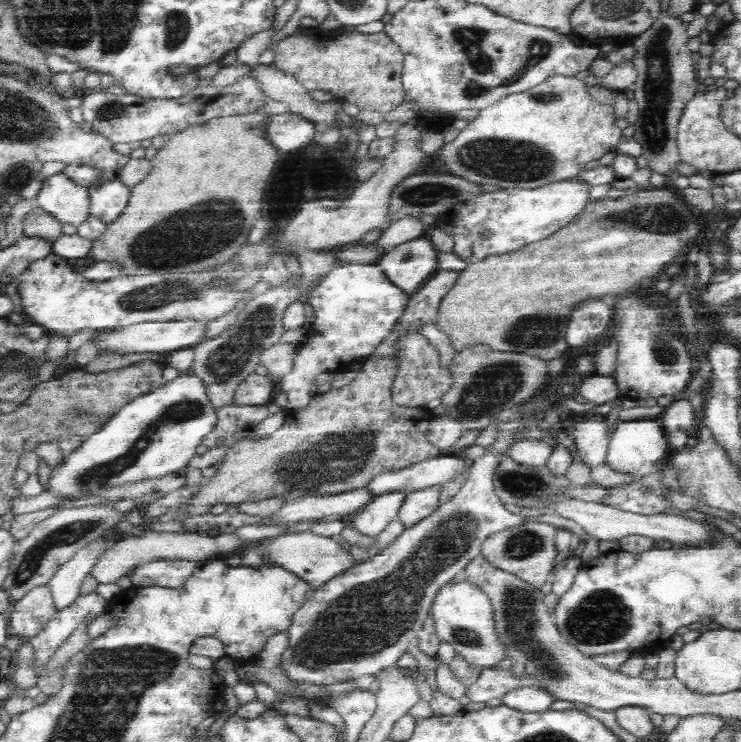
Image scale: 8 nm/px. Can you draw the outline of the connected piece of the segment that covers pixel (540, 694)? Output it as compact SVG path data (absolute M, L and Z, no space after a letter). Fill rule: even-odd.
M536 687L512 688L502 693L500 702L508 708L518 709L520 712L538 712L550 709L553 698Z

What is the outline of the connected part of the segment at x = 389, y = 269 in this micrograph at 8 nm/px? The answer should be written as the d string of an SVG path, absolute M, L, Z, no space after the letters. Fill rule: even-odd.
M423 236L392 247L379 257L378 265L396 288L411 296L434 271L439 270L437 253L427 237Z

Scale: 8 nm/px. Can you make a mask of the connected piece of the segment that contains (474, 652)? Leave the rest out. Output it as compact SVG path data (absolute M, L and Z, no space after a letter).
M470 579L448 582L433 598L429 618L434 622L435 634L444 644L452 644L457 656L469 663L482 666L482 670L503 658L501 646L494 634L493 608L484 589Z

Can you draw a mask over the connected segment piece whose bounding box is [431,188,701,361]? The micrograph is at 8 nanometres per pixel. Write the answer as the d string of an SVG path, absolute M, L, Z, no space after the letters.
M666 188L662 189L650 189L644 191L638 191L632 195L623 195L617 200L600 199L598 201L590 201L584 210L580 211L566 226L559 228L554 234L528 244L520 250L510 252L510 254L502 254L502 256L490 256L477 263L469 264L464 270L460 272L454 288L450 292L444 295L444 298L440 301L437 311L433 316L431 322L436 326L436 330L440 334L444 334L448 338L448 344L452 348L452 354L460 354L462 350L466 348L472 348L472 346L487 346L494 352L514 352L516 354L528 354L535 356L542 360L564 360L566 356L566 350L568 350L568 343L565 339L565 330L567 325L567 316L573 309L576 302L588 298L588 296L606 296L610 292L614 292L614 288L626 288L626 284L630 284L630 280L644 280L644 278L652 278L652 276L659 276L663 274L662 268L666 264L670 264L672 260L681 261L684 256L678 256L680 250L688 244L692 238L697 237L701 231L700 224L698 223L698 217L700 213L696 210L692 210L690 206L684 201L682 194L676 190L670 190Z

